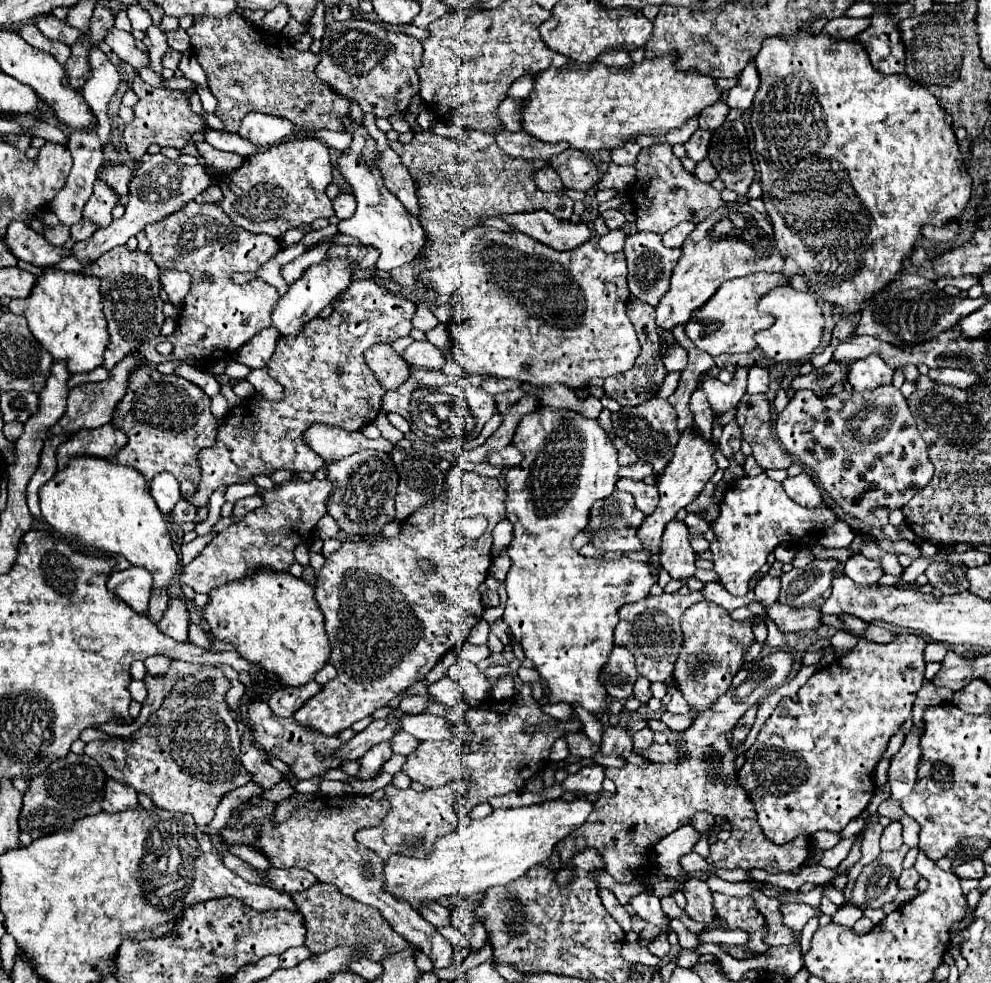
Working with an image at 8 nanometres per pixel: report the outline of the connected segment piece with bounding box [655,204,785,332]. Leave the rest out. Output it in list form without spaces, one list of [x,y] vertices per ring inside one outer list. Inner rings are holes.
[[[725,204],[723,208],[713,212],[713,216],[709,216],[705,222],[697,224],[695,232],[685,240],[681,250],[683,250],[683,254],[671,274],[671,286],[655,308],[657,310],[655,324],[665,332],[673,332],[675,326],[687,326],[689,322],[693,322],[695,310],[699,310],[703,304],[707,304],[707,300],[717,292],[717,288],[725,280],[741,278],[741,276],[749,276],[749,274],[757,274],[757,272],[781,272],[783,262],[785,262],[773,244],[773,226],[771,226],[769,218],[759,214],[755,208],[743,206],[743,204],[741,206]],[[729,212],[739,212],[749,222],[753,222],[755,242],[745,242],[745,240],[719,240],[717,242],[717,240],[709,238],[709,232],[713,230],[713,226],[721,218],[729,216]]]

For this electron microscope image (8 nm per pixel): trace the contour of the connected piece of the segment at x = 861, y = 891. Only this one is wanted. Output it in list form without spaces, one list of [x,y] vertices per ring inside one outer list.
[[[901,846],[895,852],[883,852],[877,860],[867,864],[853,888],[853,900],[855,904],[865,908],[881,908],[885,902],[891,902],[895,894],[899,892],[897,878],[901,874],[901,862],[907,854],[909,846]]]

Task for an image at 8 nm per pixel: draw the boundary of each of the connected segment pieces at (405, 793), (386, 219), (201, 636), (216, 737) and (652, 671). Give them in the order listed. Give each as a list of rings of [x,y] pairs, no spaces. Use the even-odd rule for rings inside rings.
[[[467,780],[451,782],[443,788],[431,788],[425,792],[415,792],[413,788],[399,790],[395,786],[385,788],[385,796],[391,800],[391,812],[383,818],[383,822],[375,828],[363,828],[357,832],[355,840],[375,854],[379,854],[383,860],[387,860],[391,854],[403,854],[413,858],[425,858],[431,854],[433,844],[437,838],[453,832],[457,828],[457,814],[455,814],[455,800],[463,796],[471,784]]]
[[[341,116],[341,122],[345,126],[345,132],[351,134],[351,144],[347,150],[341,152],[341,156],[337,160],[337,170],[349,184],[351,194],[355,196],[355,202],[357,202],[357,210],[355,210],[353,218],[339,222],[339,232],[357,238],[361,244],[375,246],[381,252],[381,256],[377,260],[377,270],[389,272],[397,266],[411,262],[419,254],[421,246],[425,244],[425,232],[423,232],[419,220],[415,216],[411,216],[407,212],[407,208],[399,202],[399,198],[385,188],[381,170],[377,166],[377,158],[381,154],[377,150],[375,140],[371,140],[367,130],[363,126],[355,124],[349,116]]]
[[[190,622],[188,640],[206,650],[210,650],[210,636],[206,634],[199,626]]]
[[[201,666],[197,674],[183,676],[173,686],[171,694],[163,700],[161,708],[149,716],[147,724],[141,726],[129,740],[123,738],[107,738],[107,740],[93,740],[85,744],[85,754],[93,758],[107,776],[133,786],[137,792],[145,792],[157,808],[173,810],[173,812],[187,812],[195,818],[195,822],[209,824],[215,816],[215,808],[221,796],[227,790],[235,790],[245,786],[251,780],[251,774],[241,764],[241,734],[239,724],[235,724],[231,712],[225,704],[225,694],[231,688],[231,682],[219,668]],[[199,682],[213,682],[211,688],[201,688],[195,698],[187,696],[187,688],[199,686]]]
[[[683,586],[675,594],[661,594],[661,596],[647,596],[639,602],[625,604],[619,610],[619,624],[615,628],[615,644],[631,650],[631,654],[637,660],[637,670],[641,676],[645,676],[651,682],[667,682],[673,680],[675,672],[675,662],[681,652],[683,644],[683,632],[681,632],[681,614],[705,600],[701,592],[693,592],[687,586]]]

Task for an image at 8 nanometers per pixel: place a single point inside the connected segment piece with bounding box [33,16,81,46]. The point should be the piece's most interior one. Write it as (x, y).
(52, 27)

